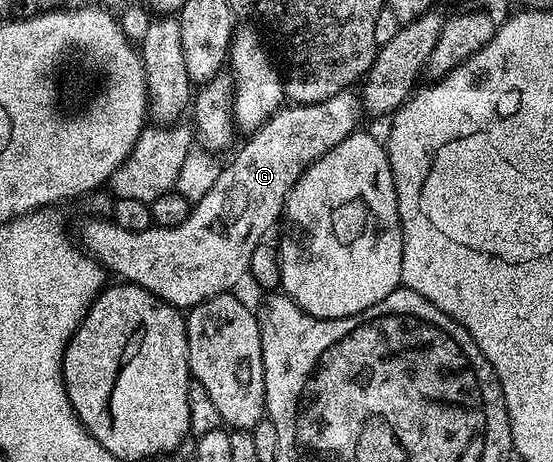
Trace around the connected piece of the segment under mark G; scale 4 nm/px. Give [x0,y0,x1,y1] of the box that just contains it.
[78,91,361,310]

